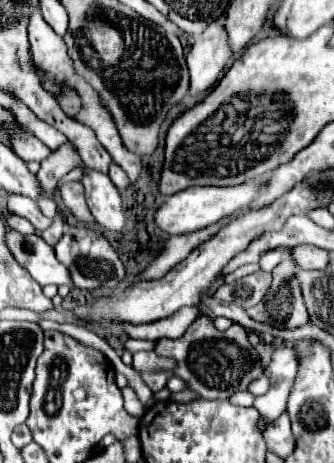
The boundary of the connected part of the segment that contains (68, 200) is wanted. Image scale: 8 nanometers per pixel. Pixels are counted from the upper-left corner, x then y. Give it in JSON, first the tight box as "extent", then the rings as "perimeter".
{"extent":[59,182,93,224],"perimeter":[[[65,182],[63,186],[59,186],[61,198],[67,206],[67,210],[71,212],[71,216],[75,216],[77,220],[85,222],[85,224],[93,224],[93,216],[89,214],[87,202],[85,202],[85,190],[81,186],[81,182]]]}

